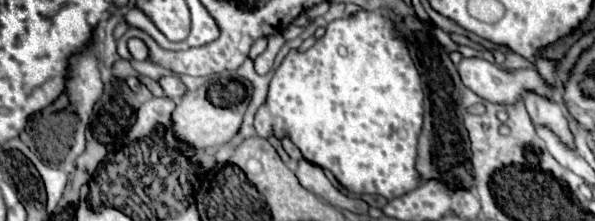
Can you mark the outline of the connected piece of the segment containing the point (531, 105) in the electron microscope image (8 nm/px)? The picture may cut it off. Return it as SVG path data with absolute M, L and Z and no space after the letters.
M526 94L524 104L526 104L526 110L534 124L548 126L552 132L556 132L560 136L562 142L566 142L568 146L574 146L564 110L558 102L550 100L550 98L542 98L540 94Z

